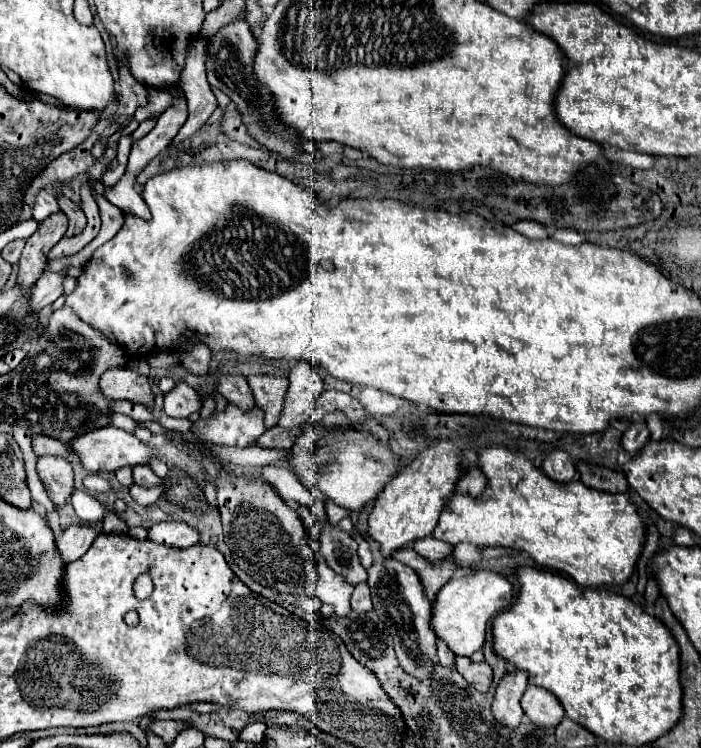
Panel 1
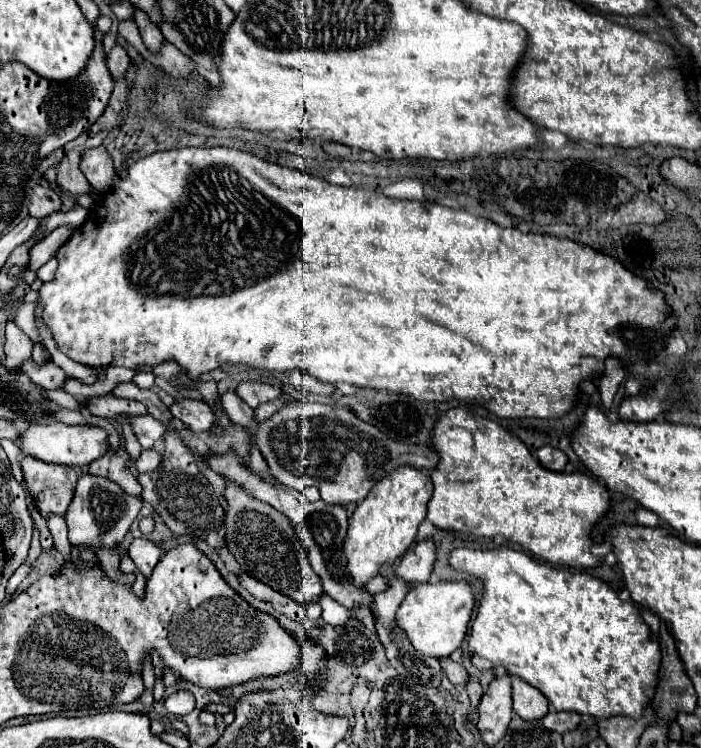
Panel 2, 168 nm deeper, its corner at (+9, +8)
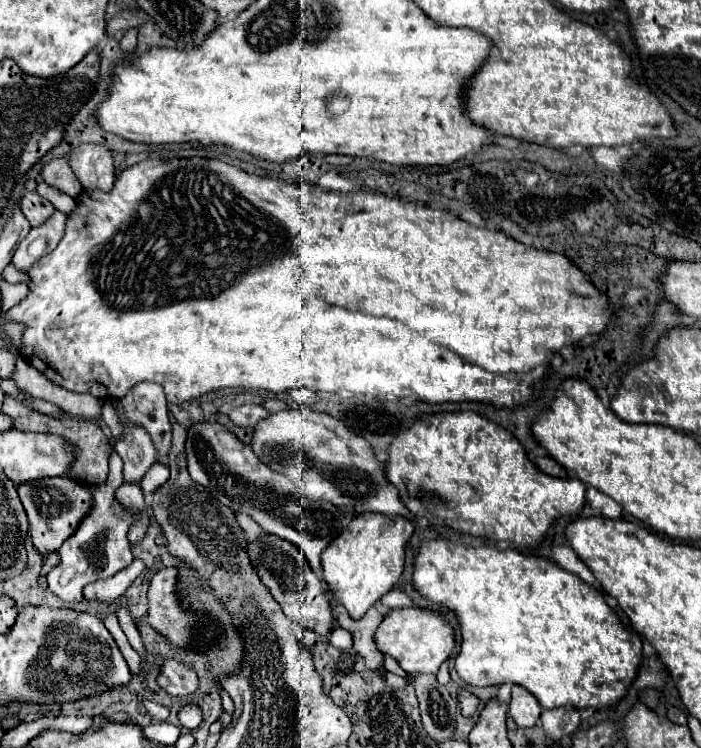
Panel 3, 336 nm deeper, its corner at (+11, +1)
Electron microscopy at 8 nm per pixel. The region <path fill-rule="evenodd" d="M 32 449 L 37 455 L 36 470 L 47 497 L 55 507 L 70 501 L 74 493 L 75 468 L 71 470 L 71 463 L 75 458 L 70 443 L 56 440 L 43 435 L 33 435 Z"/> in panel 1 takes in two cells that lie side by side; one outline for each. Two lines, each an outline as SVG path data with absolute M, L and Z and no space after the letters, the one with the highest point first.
M33 435L32 439L32 449L38 457L55 455L68 460L73 460L73 458L75 458L70 443L68 442L63 442L56 440L56 438L50 438L43 435Z
M55 455L37 457L37 475L55 507L70 501L71 493L76 490L75 468L71 470L71 463L74 463L73 460Z

